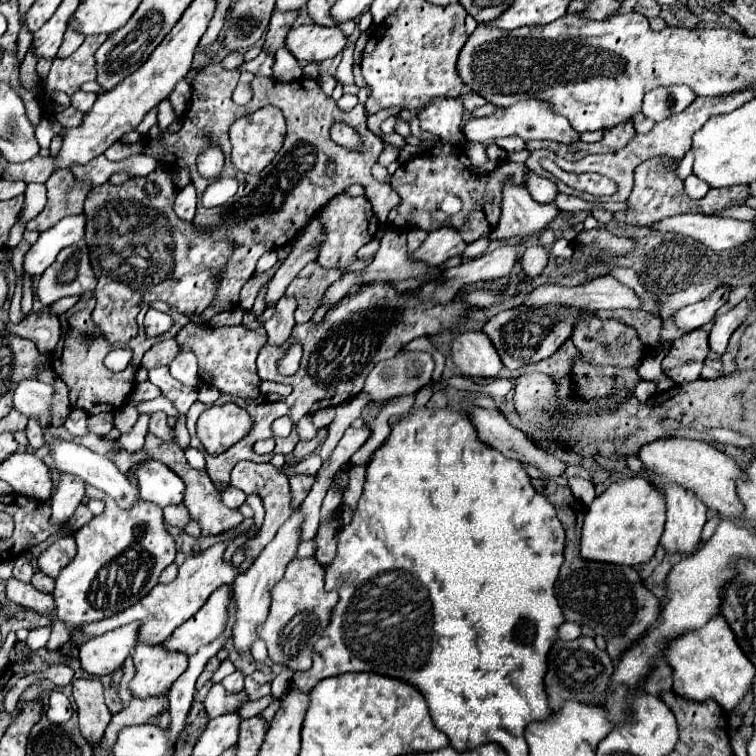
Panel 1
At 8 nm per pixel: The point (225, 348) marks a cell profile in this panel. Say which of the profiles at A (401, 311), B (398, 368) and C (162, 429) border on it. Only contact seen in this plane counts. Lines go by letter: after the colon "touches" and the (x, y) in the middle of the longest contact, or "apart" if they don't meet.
A: touches (240, 397)
B: apart
C: apart

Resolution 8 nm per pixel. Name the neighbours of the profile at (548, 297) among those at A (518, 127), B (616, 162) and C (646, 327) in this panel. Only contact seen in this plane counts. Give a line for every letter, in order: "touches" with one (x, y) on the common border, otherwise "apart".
A: apart
B: apart
C: touches (618, 308)

